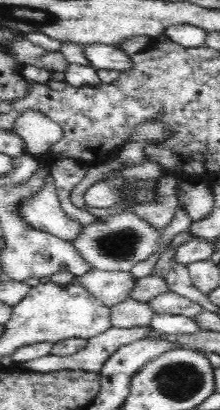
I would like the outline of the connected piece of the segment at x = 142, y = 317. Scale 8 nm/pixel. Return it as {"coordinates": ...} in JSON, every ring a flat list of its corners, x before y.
{"coordinates":[[128,298,110,307,111,325,116,328,149,326,155,312,148,303]]}

